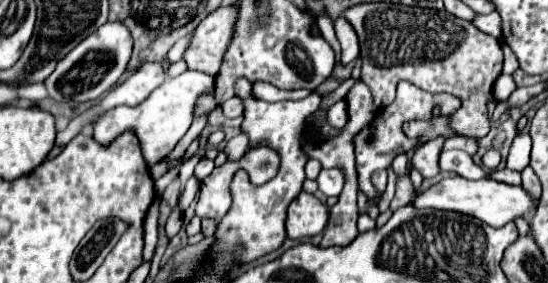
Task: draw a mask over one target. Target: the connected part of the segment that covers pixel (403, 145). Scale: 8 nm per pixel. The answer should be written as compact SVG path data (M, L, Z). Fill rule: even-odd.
M399 83L399 85L403 85L403 87L397 87L397 99L395 99L389 107L381 109L381 111L377 113L375 121L355 137L359 189L365 191L365 195L367 195L369 199L379 199L379 197L381 197L381 193L377 193L375 187L371 185L371 173L377 171L377 169L387 169L387 167L391 167L395 155L407 153L407 151L417 143L415 139L405 137L405 133L401 131L401 125L403 125L405 121L411 121L411 119L427 119L427 121L429 121L433 107L441 107L439 111L441 111L443 117L447 117L447 115L451 115L453 111L459 109L459 101L457 101L457 97L453 97L453 95L441 93L441 95L433 95L433 97L431 97L429 93L425 93L423 89L415 87L415 85L411 85L411 83Z

